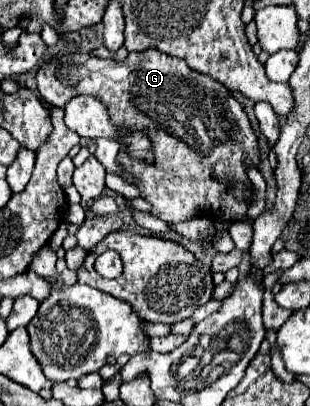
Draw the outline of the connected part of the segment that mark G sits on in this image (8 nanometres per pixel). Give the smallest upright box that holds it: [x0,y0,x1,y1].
[37,48,261,224]

